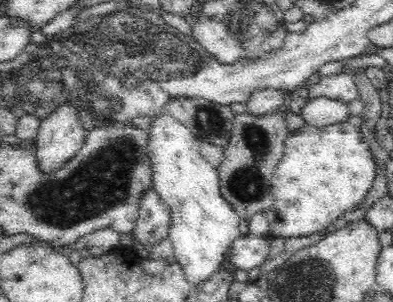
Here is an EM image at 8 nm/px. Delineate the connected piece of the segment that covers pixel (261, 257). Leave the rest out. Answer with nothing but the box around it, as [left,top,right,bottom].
[229,234,271,269]

